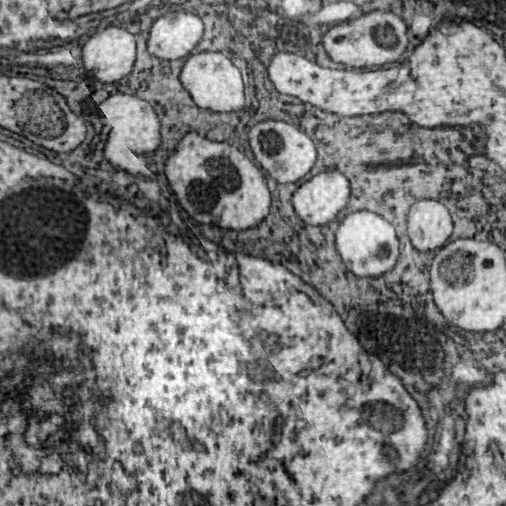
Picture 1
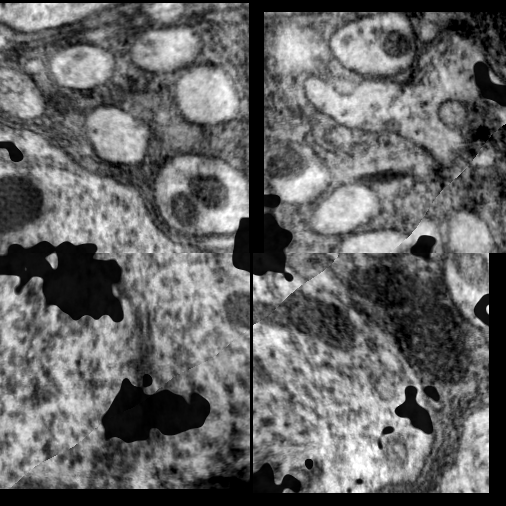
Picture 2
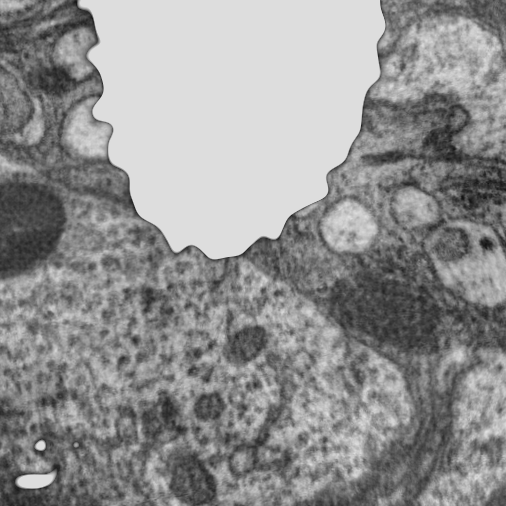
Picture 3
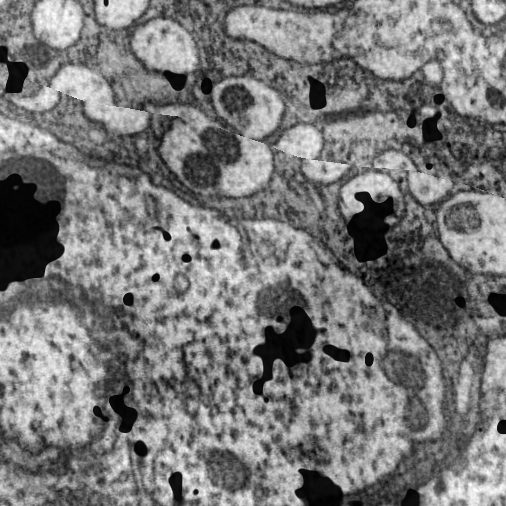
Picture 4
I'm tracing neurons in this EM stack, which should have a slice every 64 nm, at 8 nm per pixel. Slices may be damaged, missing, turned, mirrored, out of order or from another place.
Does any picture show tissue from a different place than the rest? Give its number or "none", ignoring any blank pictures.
none

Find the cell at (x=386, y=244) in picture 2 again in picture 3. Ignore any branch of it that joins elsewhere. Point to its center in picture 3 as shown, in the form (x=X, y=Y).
(x=347, y=227)

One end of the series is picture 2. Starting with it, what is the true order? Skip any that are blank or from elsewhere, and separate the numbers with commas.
2, 4, 1, 3

